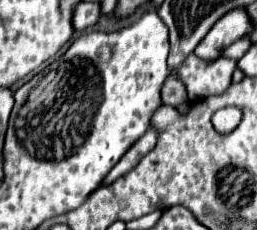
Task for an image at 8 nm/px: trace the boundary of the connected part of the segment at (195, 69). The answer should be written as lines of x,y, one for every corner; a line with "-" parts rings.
194,53
186,57
177,71
177,77
185,83
188,100
205,99
223,93
231,85
231,75
237,67
235,59
215,59
215,63
203,63

